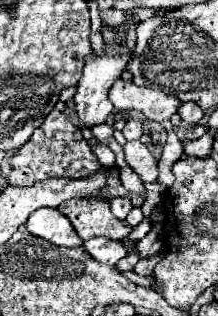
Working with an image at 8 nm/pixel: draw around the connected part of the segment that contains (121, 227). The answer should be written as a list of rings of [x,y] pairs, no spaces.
[[[73,198],[59,206],[59,212],[69,218],[77,236],[89,240],[93,236],[105,236],[111,240],[123,240],[131,226],[113,216],[109,202],[97,198]]]

